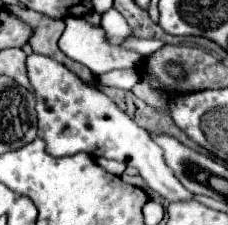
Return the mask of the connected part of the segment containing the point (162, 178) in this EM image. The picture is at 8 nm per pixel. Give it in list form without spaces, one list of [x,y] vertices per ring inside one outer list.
[[[30,54],[26,60],[30,86],[36,96],[38,130],[46,142],[46,152],[50,156],[72,156],[86,152],[94,158],[110,158],[134,166],[140,170],[144,182],[160,192],[168,202],[172,200],[192,200],[192,194],[172,176],[172,170],[164,164],[160,148],[152,142],[148,132],[140,128],[126,112],[122,112],[114,100],[110,100],[102,90],[82,82],[64,64],[48,58],[44,54]]]

